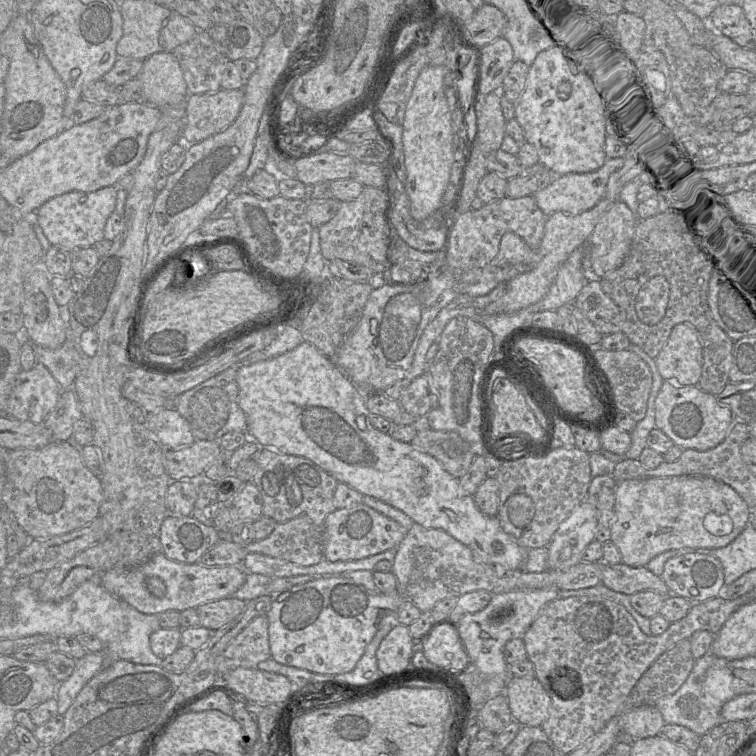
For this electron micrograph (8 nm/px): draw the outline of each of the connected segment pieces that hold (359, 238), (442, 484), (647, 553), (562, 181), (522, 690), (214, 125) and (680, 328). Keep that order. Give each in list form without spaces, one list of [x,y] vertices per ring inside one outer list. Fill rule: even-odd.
[[[364,187],[354,200],[342,202],[336,215],[319,227],[321,252],[326,261],[341,259],[368,267],[377,279],[389,272],[387,257],[390,229],[383,217],[385,193],[382,188]]]
[[[303,341],[298,347],[289,352],[271,359],[242,366],[237,373],[236,383],[239,390],[238,403],[246,417],[246,433],[250,440],[257,442],[261,448],[272,448],[281,454],[307,458],[334,477],[338,483],[345,483],[363,495],[374,497],[399,509],[409,516],[414,523],[420,524],[425,528],[440,529],[447,532],[453,538],[469,547],[477,560],[485,564],[500,564],[508,570],[522,570],[522,565],[530,549],[520,547],[515,538],[503,530],[497,516],[483,514],[476,506],[473,496],[465,495],[460,491],[459,478],[455,478],[449,474],[434,457],[416,449],[411,443],[398,441],[388,433],[380,432],[374,428],[370,422],[371,413],[366,407],[364,393],[345,375],[332,359],[323,355],[313,344]]]
[[[708,476],[635,478],[617,481],[614,511],[616,521],[611,539],[621,554],[623,564],[639,568],[655,556],[684,547],[721,548],[731,543],[748,525],[750,508],[729,485]]]
[[[623,157],[609,158],[596,171],[588,173],[569,173],[555,176],[551,183],[541,187],[534,195],[540,210],[546,216],[555,212],[575,215],[585,212],[595,206],[604,196],[608,180],[613,172],[622,167]]]
[[[510,677],[506,697],[513,720],[521,726],[541,727],[549,714],[550,697],[536,677]]]
[[[243,89],[189,95],[181,141],[187,146],[219,133],[237,118],[243,101]]]
[[[684,322],[675,325],[655,361],[664,381],[697,386],[702,373],[703,357],[695,327]]]

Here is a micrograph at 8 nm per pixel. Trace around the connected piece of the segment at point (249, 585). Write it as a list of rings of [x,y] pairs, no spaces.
[[[397,548],[388,549],[382,553],[360,560],[330,562],[323,559],[318,564],[312,566],[301,566],[284,559],[270,557],[261,553],[247,553],[241,565],[247,572],[246,580],[232,597],[247,603],[259,596],[267,595],[267,586],[270,584],[272,578],[285,578],[300,575],[331,575],[357,570],[374,571],[374,568],[379,561],[388,560],[389,562],[394,562],[396,554]]]

